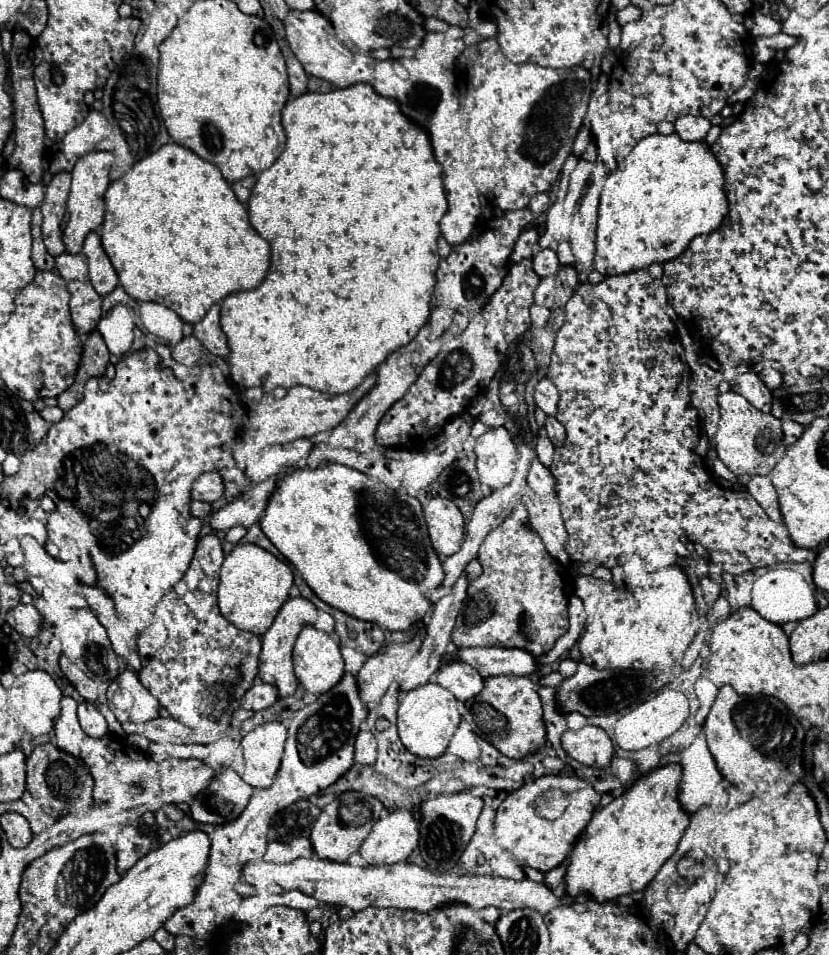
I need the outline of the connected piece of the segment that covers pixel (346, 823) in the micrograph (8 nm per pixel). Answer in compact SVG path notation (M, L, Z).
M347 792L347 794L337 796L335 802L327 804L321 810L321 814L311 826L309 842L311 842L313 854L317 858L331 860L331 862L347 862L347 858L359 850L371 826L379 820L381 810L383 810L383 804L379 800L361 792Z

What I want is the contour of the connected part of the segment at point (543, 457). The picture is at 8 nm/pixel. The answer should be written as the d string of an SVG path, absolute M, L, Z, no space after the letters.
M539 430L539 434L537 434L537 446L535 446L535 450L537 450L539 462L543 466L549 466L551 460L553 460L553 444L551 444L551 440L547 438L547 434L543 430Z

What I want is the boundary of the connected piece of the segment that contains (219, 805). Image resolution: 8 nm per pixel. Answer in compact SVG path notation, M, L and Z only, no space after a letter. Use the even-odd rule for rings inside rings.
M231 768L215 772L211 782L195 794L189 806L189 816L197 824L223 826L239 818L251 798L253 788L247 786Z

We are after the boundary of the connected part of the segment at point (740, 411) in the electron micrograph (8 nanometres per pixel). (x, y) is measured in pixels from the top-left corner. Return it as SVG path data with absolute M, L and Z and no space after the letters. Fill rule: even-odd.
M731 390L719 394L717 402L721 406L721 422L719 422L719 432L715 436L715 452L719 460L737 476L769 474L773 466L779 462L779 458L783 458L783 454L787 452L781 420L757 410L741 394Z

